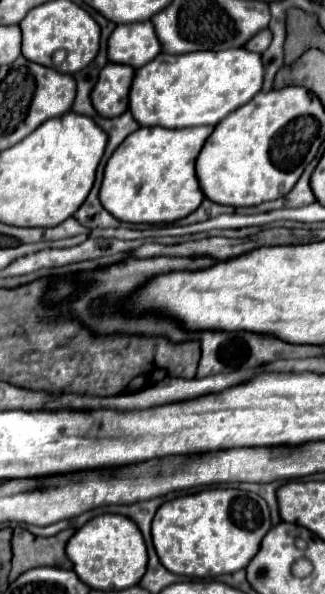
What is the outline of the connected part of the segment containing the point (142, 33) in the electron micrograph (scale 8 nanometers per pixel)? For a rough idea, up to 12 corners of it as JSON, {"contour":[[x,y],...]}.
{"contour":[[152,22],[118,24],[110,62],[140,68],[162,52]]}

